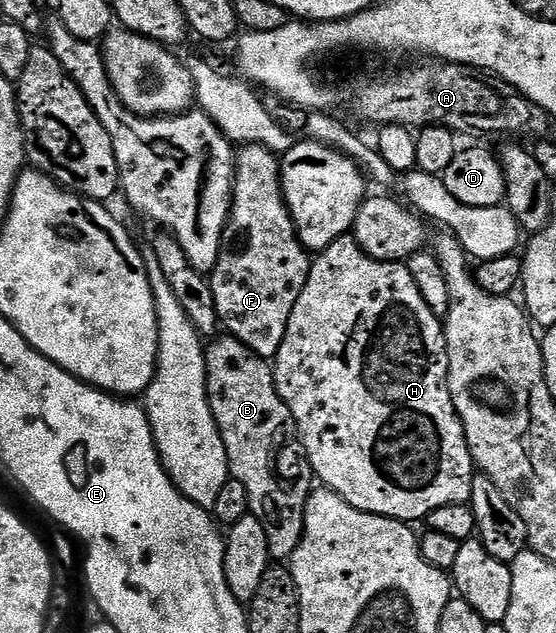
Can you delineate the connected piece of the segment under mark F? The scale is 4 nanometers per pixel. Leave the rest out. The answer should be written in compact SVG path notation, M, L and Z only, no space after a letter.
M243 144L238 149L235 157L235 184L231 188L231 217L223 231L217 266L213 266L209 274L220 325L268 362L274 361L277 350L281 350L281 342L289 326L289 314L293 314L293 306L297 306L297 298L309 278L312 262L312 257L295 233L295 223L283 197L280 163L276 153L260 144Z

